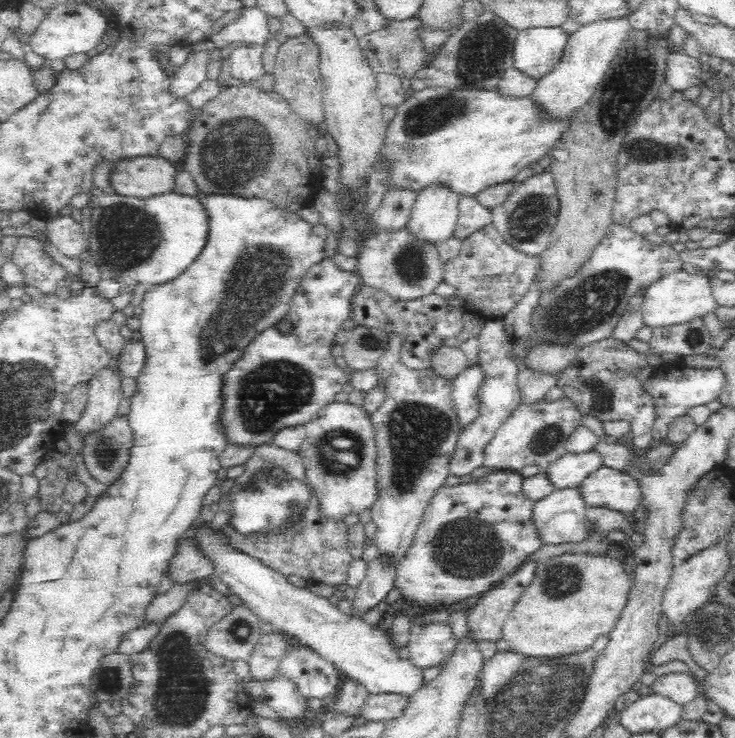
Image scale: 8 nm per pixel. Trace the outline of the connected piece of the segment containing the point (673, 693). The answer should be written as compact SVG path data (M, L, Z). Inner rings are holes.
M666 672L660 674L653 684L653 690L674 700L680 705L686 705L694 700L698 683L693 678L693 674L688 672Z

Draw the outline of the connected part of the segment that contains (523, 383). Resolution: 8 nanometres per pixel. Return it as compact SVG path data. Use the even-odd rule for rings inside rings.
M521 366L517 370L517 385L521 404L538 404L554 388L555 376L538 374Z

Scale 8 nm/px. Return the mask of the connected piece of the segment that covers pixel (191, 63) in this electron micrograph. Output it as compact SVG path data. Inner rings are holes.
M196 52L180 65L169 77L166 92L172 98L182 98L192 92L201 82L206 80L206 65L209 62L209 53Z

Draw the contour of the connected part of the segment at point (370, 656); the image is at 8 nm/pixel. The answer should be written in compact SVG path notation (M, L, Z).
M208 521L194 522L191 526L191 542L193 542L195 550L211 564L212 577L218 578L222 584L226 584L231 594L238 596L240 604L246 605L262 623L268 622L268 624L272 624L275 631L284 631L290 637L295 636L298 642L316 651L318 657L334 663L344 678L358 682L368 693L394 692L412 695L422 686L422 677L420 677L422 671L412 666L407 659L400 658L391 639L387 638L378 627L370 626L363 620L354 620L331 605L327 598L315 595L304 587L292 585L288 581L288 577L281 572L268 568L268 565L265 565L260 559L234 547L230 543L230 536L226 535L224 531L212 528L212 524L208 524Z

